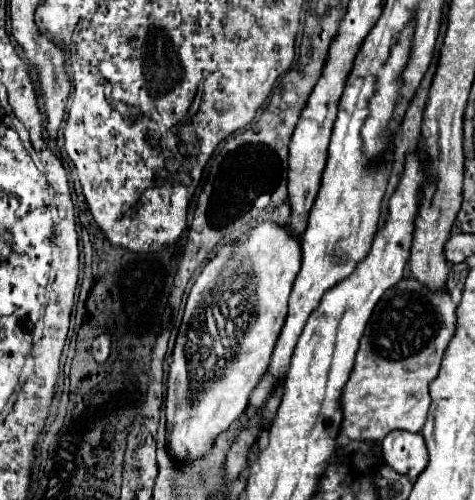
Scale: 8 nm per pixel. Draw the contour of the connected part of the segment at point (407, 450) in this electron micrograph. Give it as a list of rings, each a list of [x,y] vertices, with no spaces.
[[[395,431],[395,435],[387,435],[387,439],[383,439],[381,447],[385,463],[399,475],[409,477],[411,483],[415,483],[419,473],[427,467],[427,449],[419,433]]]

